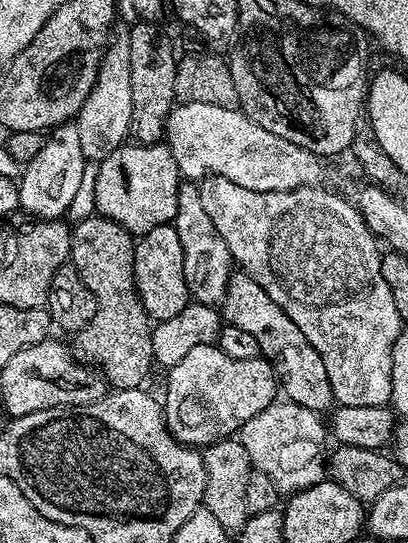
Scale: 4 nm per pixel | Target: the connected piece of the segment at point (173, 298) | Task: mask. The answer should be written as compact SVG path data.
M174 223L153 226L153 230L138 237L135 246L135 289L141 298L141 306L145 306L152 321L173 318L173 314L181 314L181 310L185 310L185 306L189 303L189 293L185 286L185 262L181 250L181 238L177 238Z

